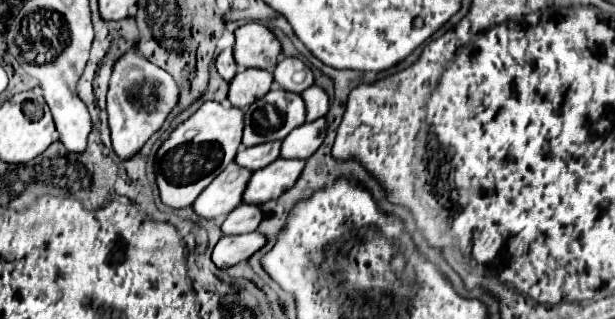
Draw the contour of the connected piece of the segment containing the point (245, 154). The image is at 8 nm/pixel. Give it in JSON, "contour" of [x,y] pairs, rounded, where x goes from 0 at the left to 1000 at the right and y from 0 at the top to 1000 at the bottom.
{"contour":[[[431,445],[428,458],[411,458],[411,464],[392,464],[382,508],[389,520],[398,520],[405,533],[421,533],[437,520],[454,495],[457,476],[457,445]]]}

